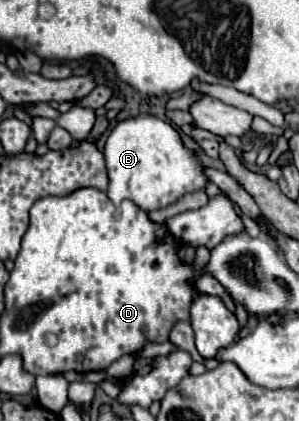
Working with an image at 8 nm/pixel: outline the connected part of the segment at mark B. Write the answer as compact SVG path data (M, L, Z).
M154 115L118 121L106 139L104 159L108 169L106 195L116 207L128 199L144 211L154 211L176 203L186 193L204 191L208 185L204 165L196 153L182 143L182 137L172 123Z

